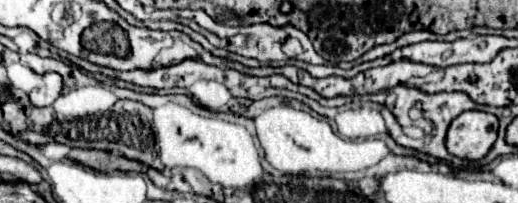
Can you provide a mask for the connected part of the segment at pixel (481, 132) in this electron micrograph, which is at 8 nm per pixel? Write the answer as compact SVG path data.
M463 111L447 131L447 151L461 159L483 159L497 139L497 117L485 111Z

